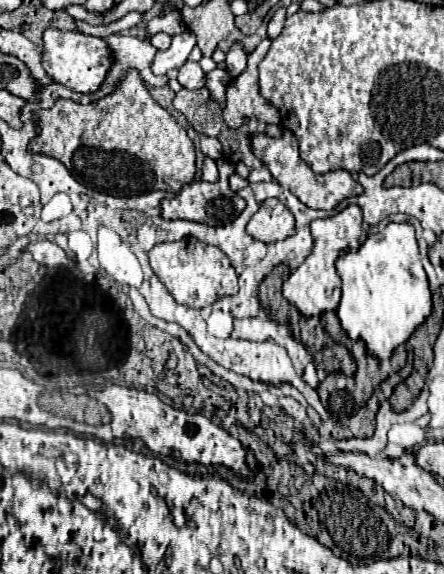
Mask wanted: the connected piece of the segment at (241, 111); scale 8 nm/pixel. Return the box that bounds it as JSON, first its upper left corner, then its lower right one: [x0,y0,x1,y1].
[224,38,280,128]

